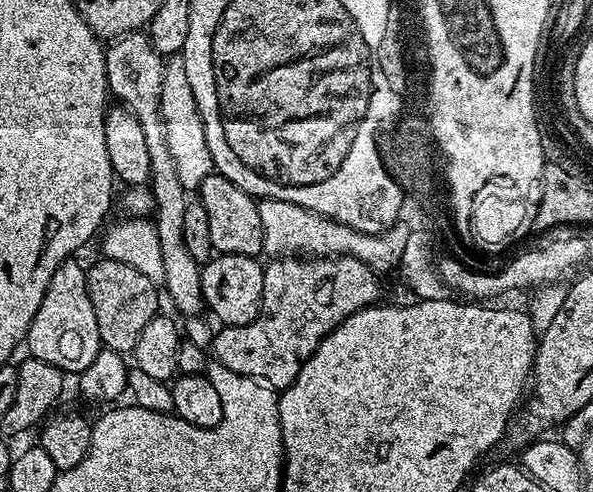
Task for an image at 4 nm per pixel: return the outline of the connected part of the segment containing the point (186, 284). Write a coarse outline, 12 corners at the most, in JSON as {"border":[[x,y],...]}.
{"border":[[145,32],[106,49],[106,87],[144,127],[163,288],[185,316],[204,307],[184,247],[187,190],[166,142],[163,54]]}

